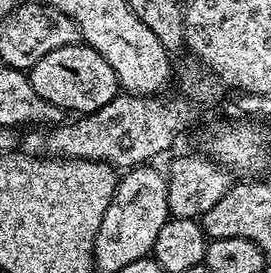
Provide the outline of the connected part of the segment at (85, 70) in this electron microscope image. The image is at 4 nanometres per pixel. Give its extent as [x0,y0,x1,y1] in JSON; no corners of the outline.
[27,43,118,115]

